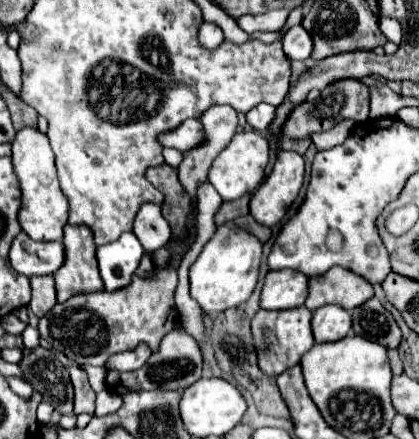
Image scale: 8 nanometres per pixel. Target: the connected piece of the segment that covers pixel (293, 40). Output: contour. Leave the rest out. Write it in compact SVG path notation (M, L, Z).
M302 24L298 26L292 26L284 38L282 38L282 44L284 44L284 52L290 60L306 60L310 58L310 52L314 48L314 42L310 38L310 34L304 30Z

